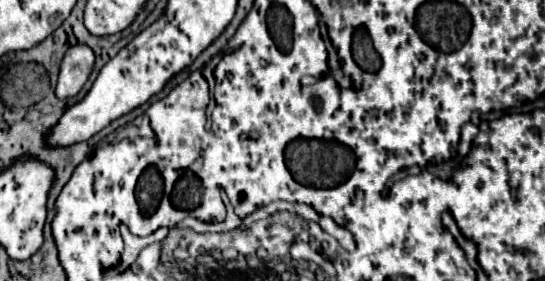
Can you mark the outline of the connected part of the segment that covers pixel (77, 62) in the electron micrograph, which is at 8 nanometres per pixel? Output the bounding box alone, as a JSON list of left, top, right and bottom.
[56,47,96,99]

